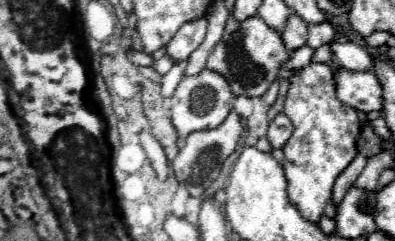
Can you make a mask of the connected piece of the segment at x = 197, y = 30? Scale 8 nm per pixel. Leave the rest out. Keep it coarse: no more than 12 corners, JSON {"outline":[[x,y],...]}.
{"outline":[[204,17],[184,23],[166,45],[174,63],[186,61],[204,41]]}

